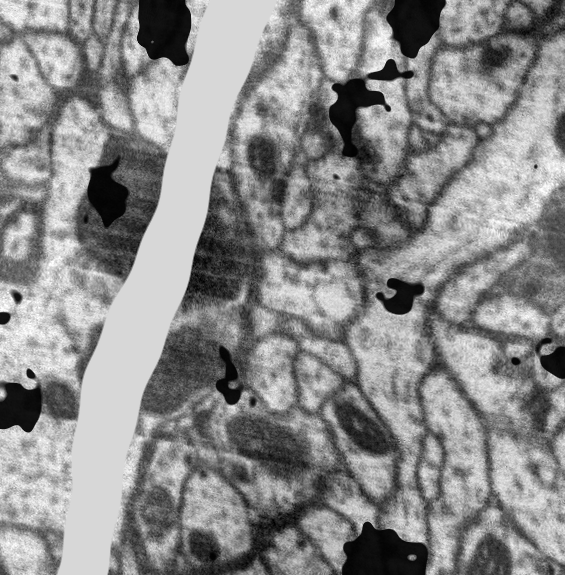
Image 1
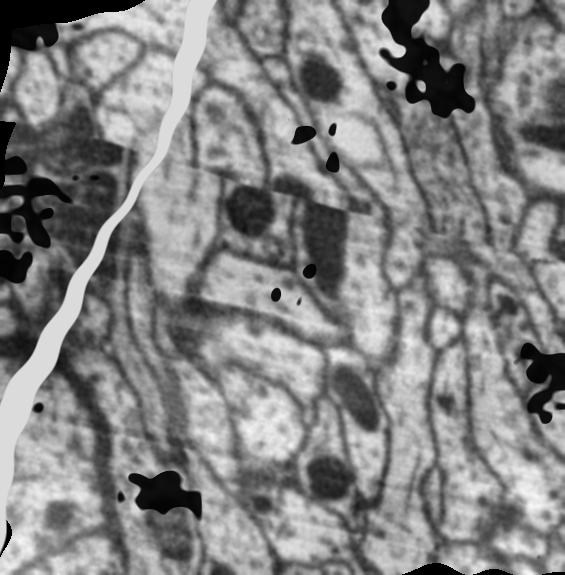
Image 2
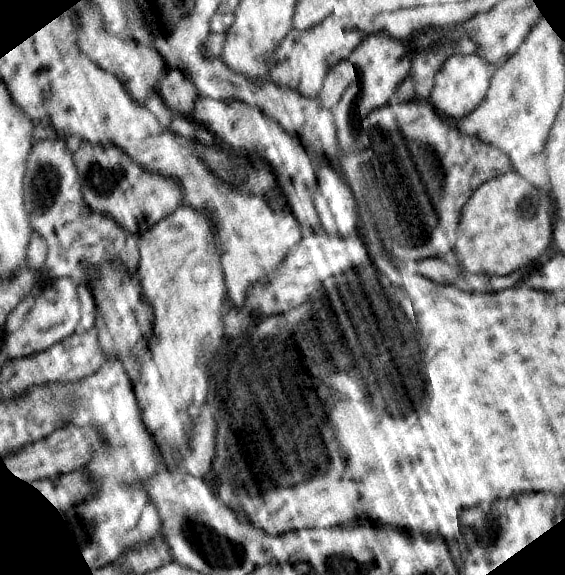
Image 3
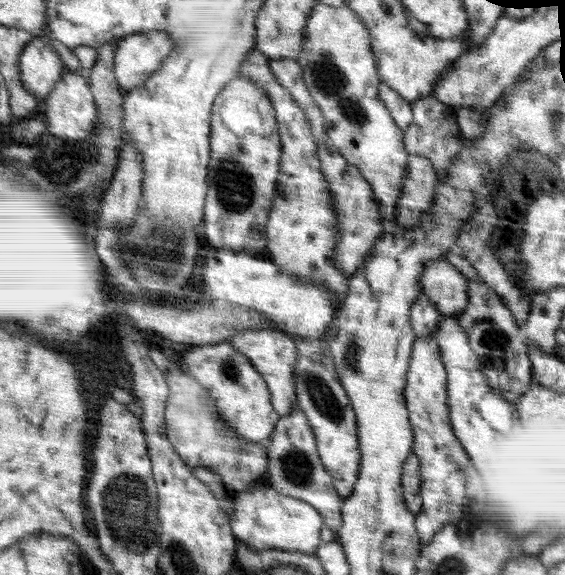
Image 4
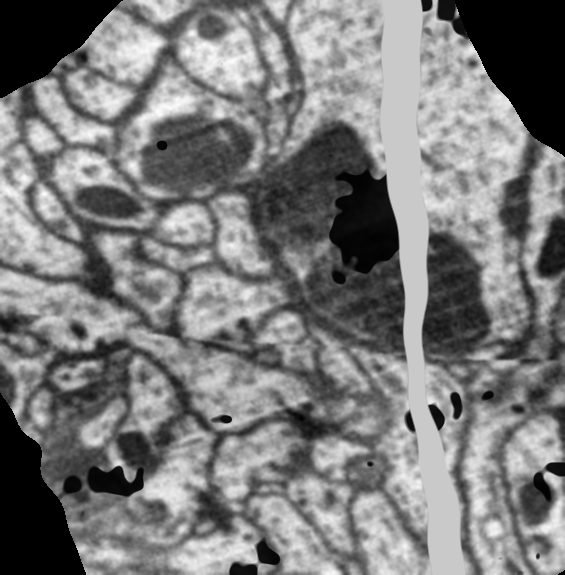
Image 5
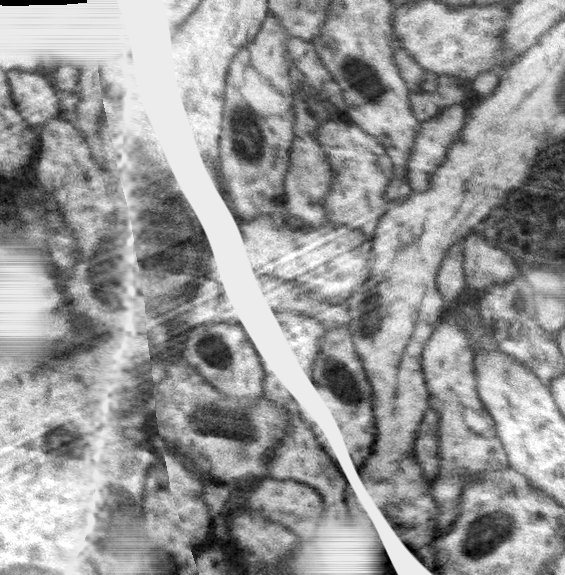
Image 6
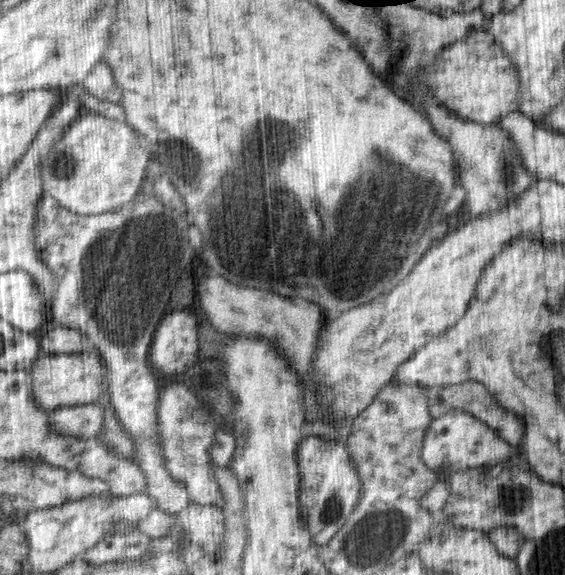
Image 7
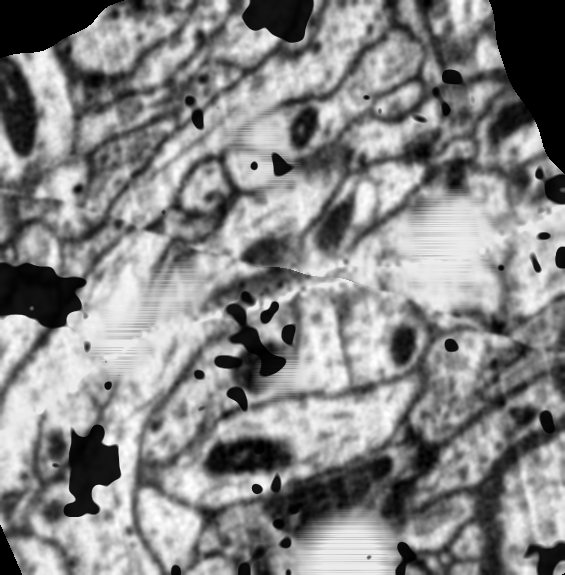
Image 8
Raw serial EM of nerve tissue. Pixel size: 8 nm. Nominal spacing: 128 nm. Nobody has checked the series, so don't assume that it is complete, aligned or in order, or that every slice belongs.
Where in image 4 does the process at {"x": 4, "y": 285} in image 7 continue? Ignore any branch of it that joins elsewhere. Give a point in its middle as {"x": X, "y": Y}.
{"x": 261, "y": 518}

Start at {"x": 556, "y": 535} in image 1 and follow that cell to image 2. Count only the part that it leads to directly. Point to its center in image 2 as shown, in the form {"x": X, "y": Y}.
{"x": 539, "y": 487}

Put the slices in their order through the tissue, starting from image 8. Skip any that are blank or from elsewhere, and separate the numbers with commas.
8, 2, 4, 6, 1, 5, 3, 7

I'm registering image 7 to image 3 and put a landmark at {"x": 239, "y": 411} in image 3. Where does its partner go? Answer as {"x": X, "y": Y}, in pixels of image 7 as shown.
{"x": 392, "y": 242}

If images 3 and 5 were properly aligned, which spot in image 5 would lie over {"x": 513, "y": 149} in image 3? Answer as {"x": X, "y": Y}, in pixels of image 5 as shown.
{"x": 155, "y": 46}

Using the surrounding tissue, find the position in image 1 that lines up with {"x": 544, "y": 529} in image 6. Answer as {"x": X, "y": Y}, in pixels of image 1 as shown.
{"x": 521, "y": 569}

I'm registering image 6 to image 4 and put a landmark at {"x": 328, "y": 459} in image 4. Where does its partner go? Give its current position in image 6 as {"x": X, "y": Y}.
{"x": 319, "y": 438}

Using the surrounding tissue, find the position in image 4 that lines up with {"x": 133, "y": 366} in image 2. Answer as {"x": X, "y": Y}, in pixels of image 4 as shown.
{"x": 108, "y": 359}

